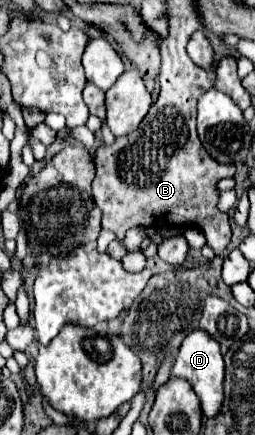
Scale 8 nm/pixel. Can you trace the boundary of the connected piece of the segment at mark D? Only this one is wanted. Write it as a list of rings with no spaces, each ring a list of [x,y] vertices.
[[[194,330],[182,340],[182,346],[180,346],[174,366],[172,366],[172,376],[186,378],[192,384],[196,396],[200,398],[200,406],[202,406],[202,412],[206,418],[212,418],[214,414],[218,414],[222,398],[224,398],[224,386],[222,386],[224,360],[222,360],[220,344],[206,330]]]

